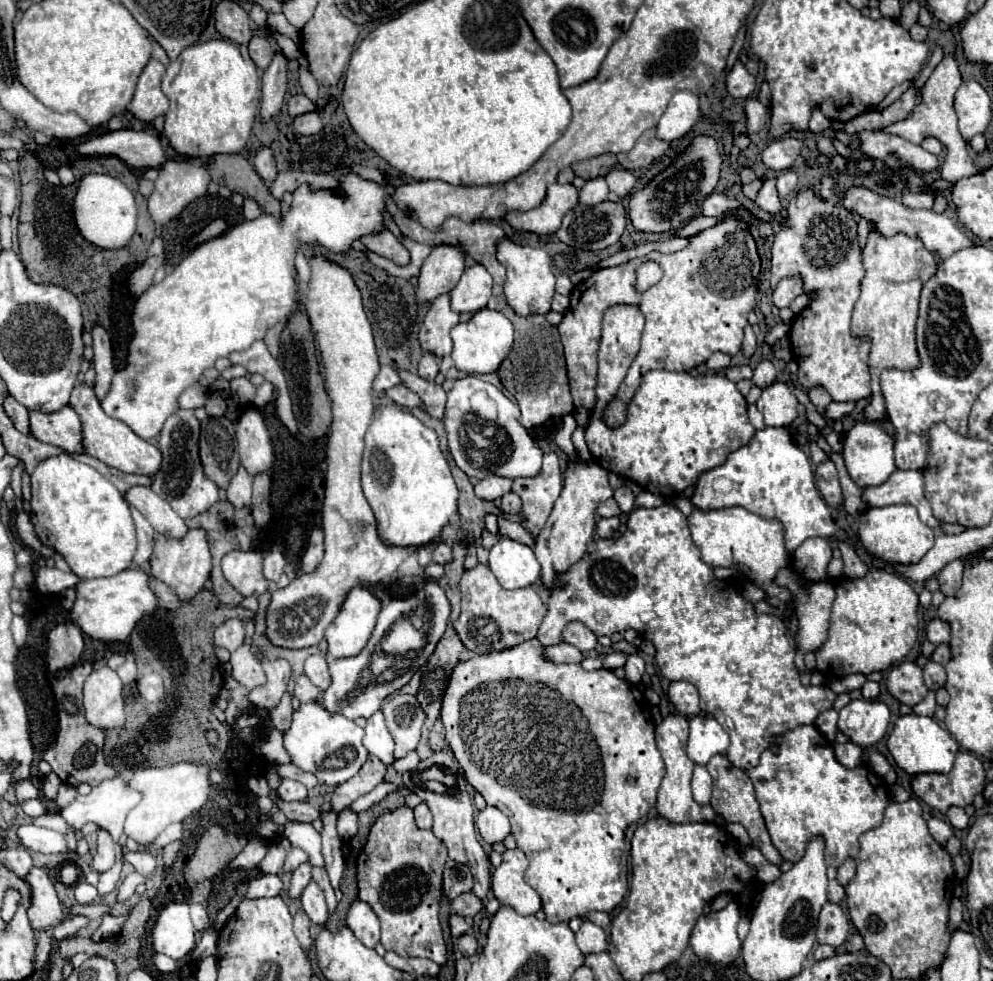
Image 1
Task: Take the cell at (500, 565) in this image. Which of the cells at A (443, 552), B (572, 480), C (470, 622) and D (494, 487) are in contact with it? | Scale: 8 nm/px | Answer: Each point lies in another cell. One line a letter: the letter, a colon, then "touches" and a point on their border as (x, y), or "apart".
A: apart
B: touches (538, 562)
C: touches (502, 585)
D: apart

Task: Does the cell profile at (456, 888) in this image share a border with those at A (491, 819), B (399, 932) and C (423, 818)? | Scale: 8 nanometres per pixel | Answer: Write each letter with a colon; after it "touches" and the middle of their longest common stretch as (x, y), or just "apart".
A: apart
B: touches (441, 876)
C: apart

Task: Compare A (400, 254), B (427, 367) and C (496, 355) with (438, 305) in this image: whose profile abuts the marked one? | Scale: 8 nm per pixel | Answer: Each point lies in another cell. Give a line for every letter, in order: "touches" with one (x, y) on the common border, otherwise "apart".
A: apart
B: touches (436, 353)
C: touches (452, 327)

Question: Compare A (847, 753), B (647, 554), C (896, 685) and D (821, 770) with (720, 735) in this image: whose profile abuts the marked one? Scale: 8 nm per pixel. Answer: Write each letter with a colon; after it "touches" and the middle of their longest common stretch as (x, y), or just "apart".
A: apart
B: touches (723, 728)
C: apart
D: apart

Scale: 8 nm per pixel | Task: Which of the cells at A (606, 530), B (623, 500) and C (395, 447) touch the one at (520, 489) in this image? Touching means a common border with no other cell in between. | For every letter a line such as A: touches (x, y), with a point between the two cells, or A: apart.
A: apart
B: apart
C: apart

